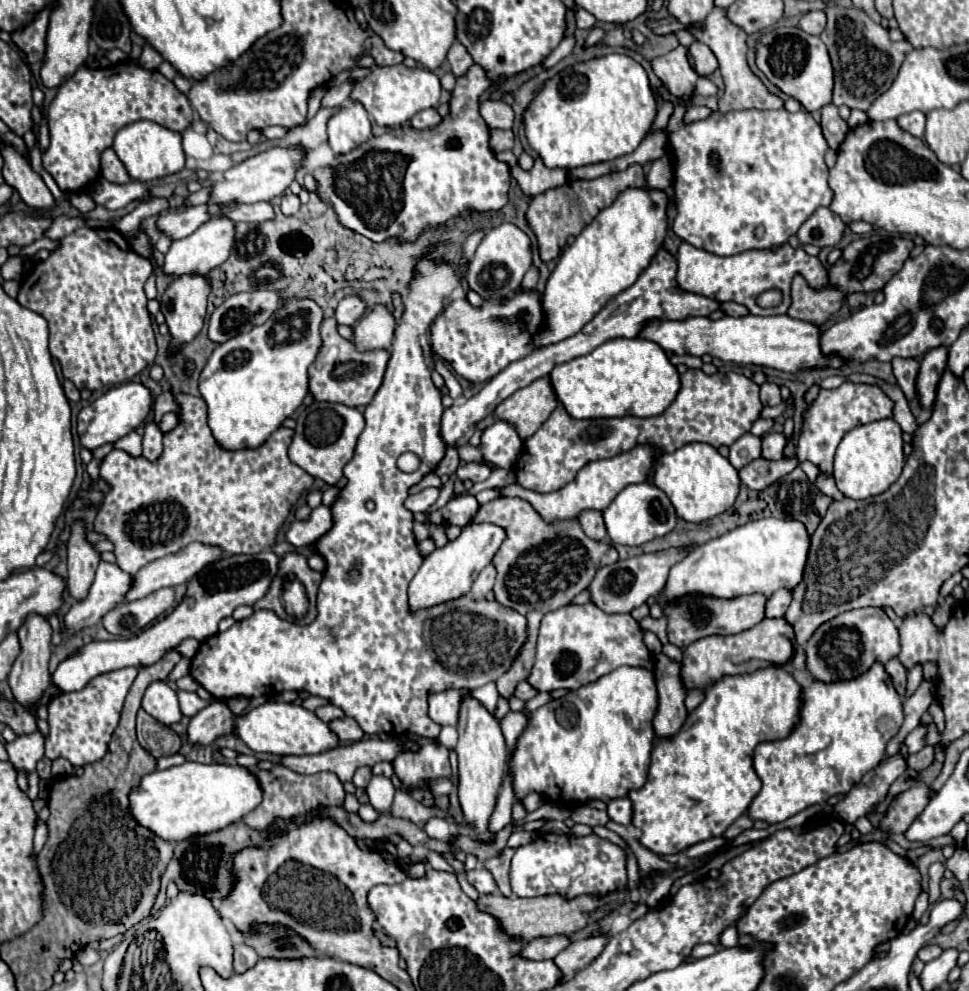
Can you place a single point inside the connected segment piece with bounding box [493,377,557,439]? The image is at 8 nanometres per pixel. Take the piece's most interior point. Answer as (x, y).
(527, 409)

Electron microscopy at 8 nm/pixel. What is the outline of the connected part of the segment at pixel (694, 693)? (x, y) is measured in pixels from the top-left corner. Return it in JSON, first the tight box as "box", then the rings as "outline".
{"box":[685,689,704,712],"outline":[[[691,689],[687,692],[685,698],[685,705],[688,712],[694,710],[704,699],[703,691],[699,689]]]}

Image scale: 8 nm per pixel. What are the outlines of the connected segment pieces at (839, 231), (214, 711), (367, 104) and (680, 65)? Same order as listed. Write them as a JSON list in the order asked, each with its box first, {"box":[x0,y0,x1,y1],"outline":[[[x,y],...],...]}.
[{"box":[797,207,847,247],"outline":[[[821,207],[813,213],[813,217],[809,217],[809,221],[805,221],[805,225],[801,225],[797,237],[803,245],[811,243],[817,247],[835,247],[843,239],[845,229],[847,225],[839,215],[827,207]]]},{"box":[187,701,233,745],"outline":[[[215,701],[201,713],[191,717],[187,727],[187,741],[191,745],[213,745],[221,735],[233,731],[233,715],[225,701]]]},{"box":[351,65,441,127],"outline":[[[375,65],[371,67],[371,75],[353,83],[353,91],[351,91],[351,101],[361,103],[365,107],[365,111],[369,113],[369,117],[379,125],[379,127],[399,127],[403,123],[407,123],[415,113],[429,109],[429,107],[437,107],[439,103],[439,95],[441,95],[441,85],[439,85],[439,77],[435,73],[431,73],[429,69],[423,67],[415,67],[409,69],[405,65],[393,65],[393,67],[385,67],[385,69],[377,69]]]},{"box":[651,45,697,101],"outline":[[[679,45],[673,51],[669,51],[667,55],[653,59],[651,67],[653,67],[655,75],[667,85],[671,95],[675,95],[677,99],[683,99],[683,101],[693,99],[697,73],[689,65],[687,47]]]}]

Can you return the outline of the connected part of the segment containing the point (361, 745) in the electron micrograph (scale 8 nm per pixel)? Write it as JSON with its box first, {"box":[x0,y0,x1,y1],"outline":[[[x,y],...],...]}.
{"box":[281,737,401,789],"outline":[[[371,737],[371,739],[361,739],[357,743],[351,743],[351,745],[341,745],[341,747],[335,747],[335,749],[329,749],[325,753],[319,753],[319,755],[303,755],[303,757],[281,757],[283,765],[289,765],[289,769],[297,771],[297,773],[319,773],[319,771],[333,771],[337,773],[337,777],[341,777],[341,781],[345,783],[345,787],[349,789],[351,785],[351,779],[353,779],[353,773],[357,767],[363,767],[363,765],[375,765],[379,761],[393,761],[393,757],[397,757],[397,753],[401,751],[401,743],[395,739],[395,737],[389,737],[389,739],[379,739],[379,737]]]}

